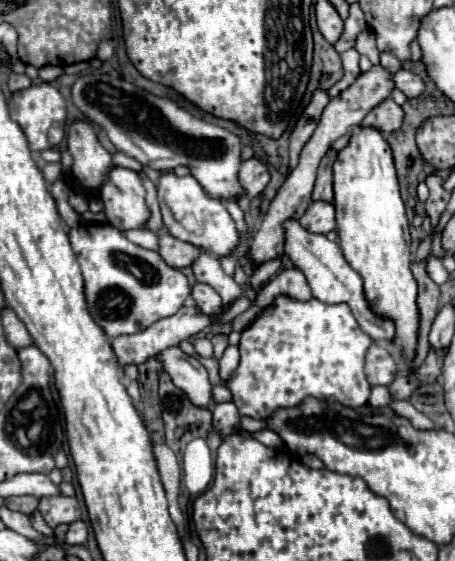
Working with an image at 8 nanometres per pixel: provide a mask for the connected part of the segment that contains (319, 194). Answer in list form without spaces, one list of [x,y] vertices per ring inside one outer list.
[[[333,148],[323,156],[321,166],[317,170],[313,200],[325,200],[325,202],[333,200],[333,162],[335,162],[335,156],[337,156],[337,150],[333,150]]]

